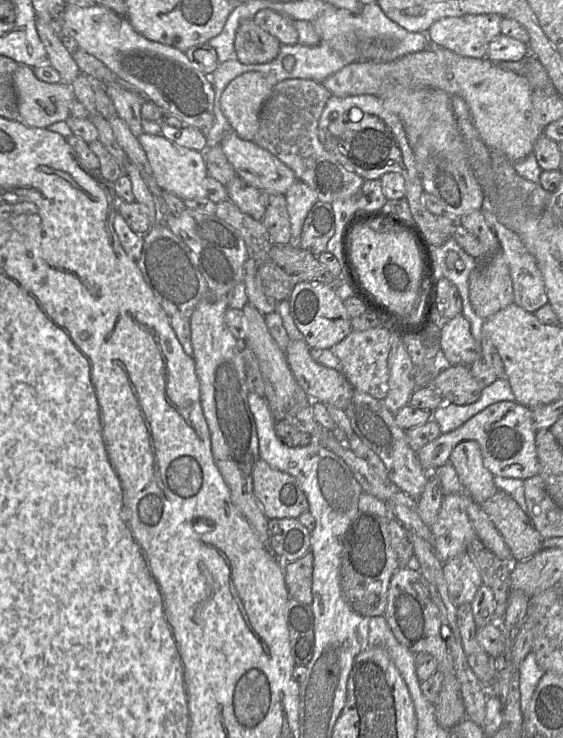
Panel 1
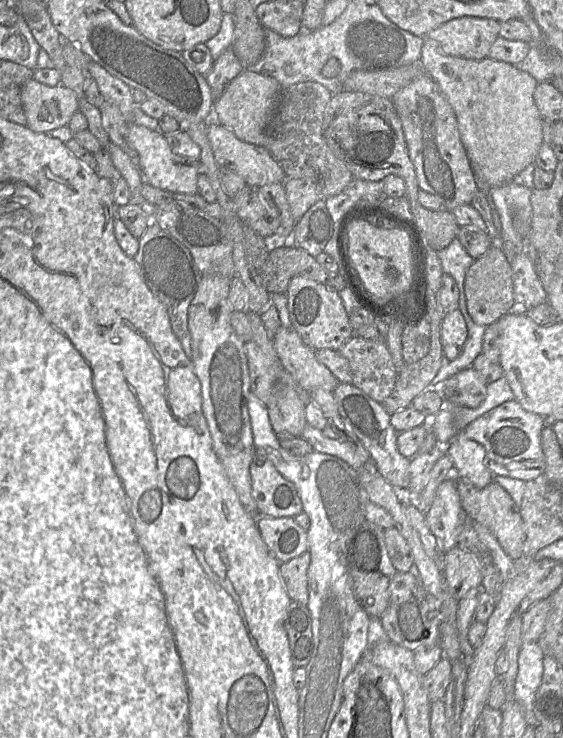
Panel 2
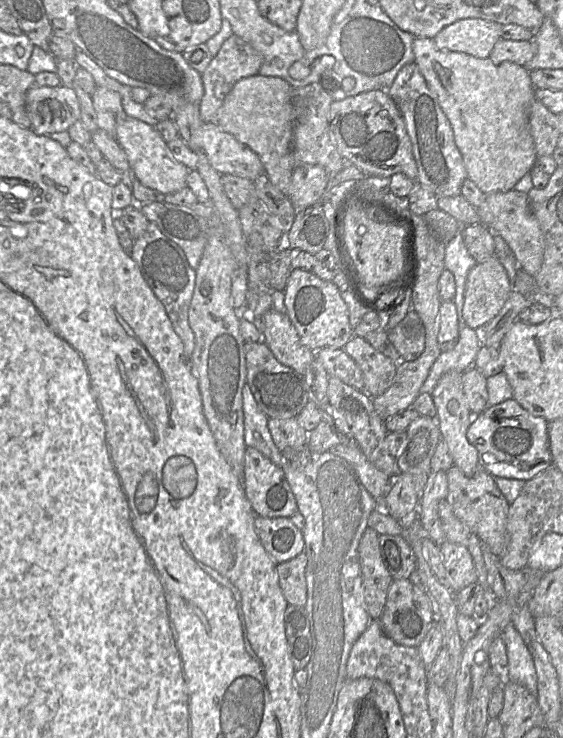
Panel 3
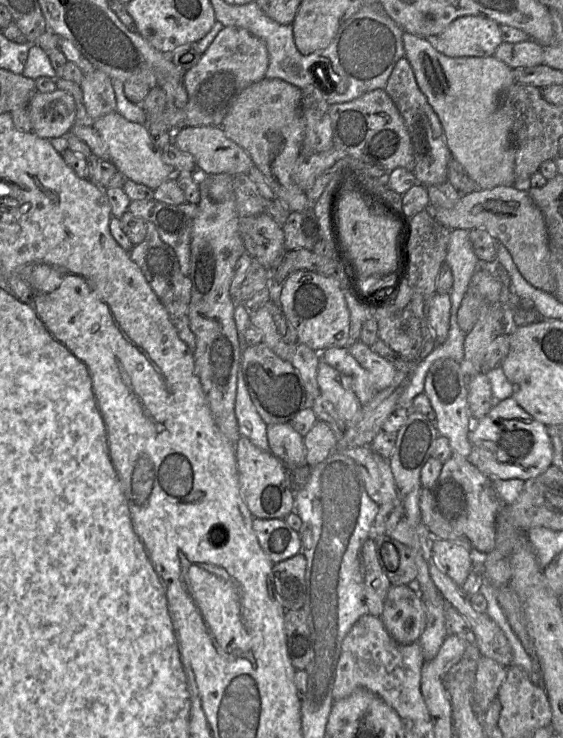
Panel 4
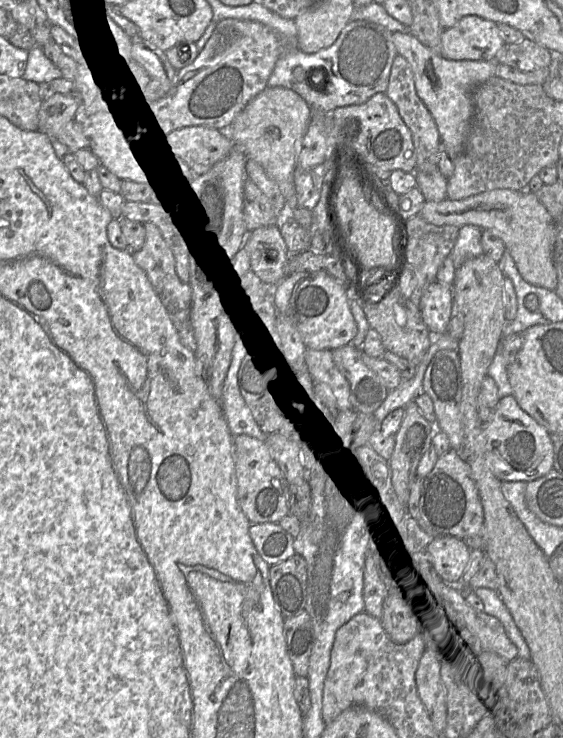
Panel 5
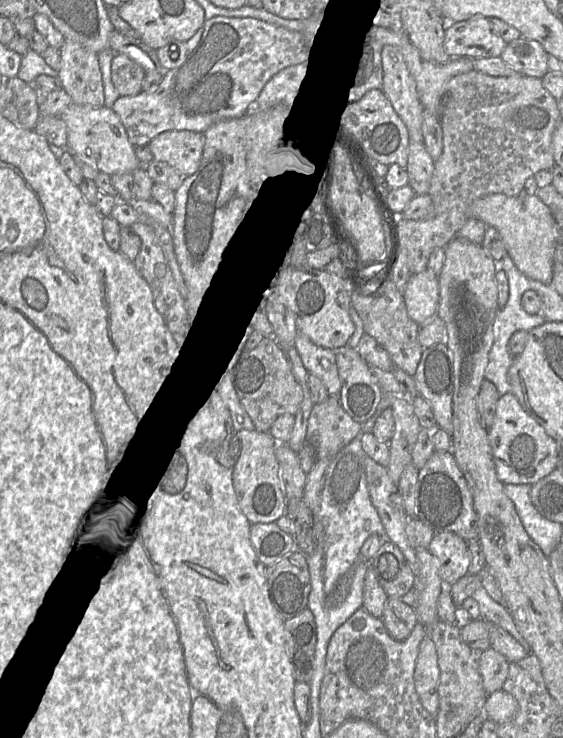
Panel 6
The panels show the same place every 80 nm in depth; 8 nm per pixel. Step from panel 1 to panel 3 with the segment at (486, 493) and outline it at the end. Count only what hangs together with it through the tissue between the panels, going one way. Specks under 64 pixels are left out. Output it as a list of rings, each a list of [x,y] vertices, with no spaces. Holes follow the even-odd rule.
[[[449,371],[445,373],[435,386],[431,395],[437,409],[438,426],[442,440],[447,444],[456,465],[464,475],[472,477],[479,469],[479,453],[467,439],[467,430],[472,423],[473,414],[468,407],[463,392],[462,373]]]

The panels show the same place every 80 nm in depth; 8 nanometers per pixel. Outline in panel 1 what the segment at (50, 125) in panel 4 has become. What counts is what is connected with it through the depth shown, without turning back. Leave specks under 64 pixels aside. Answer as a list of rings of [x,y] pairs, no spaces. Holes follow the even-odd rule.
[[[19,64],[13,74],[19,120],[29,127],[46,128],[69,117],[74,95],[70,85],[39,80],[33,69]]]

